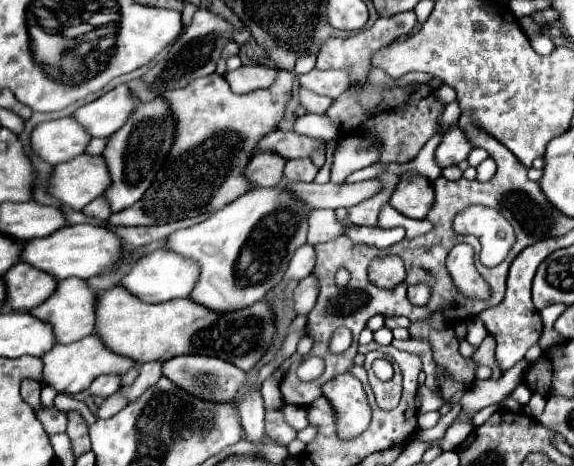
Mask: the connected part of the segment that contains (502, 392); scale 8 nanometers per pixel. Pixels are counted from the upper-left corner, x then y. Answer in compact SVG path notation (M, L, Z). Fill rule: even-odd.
M520 361L516 367L512 367L510 371L506 371L506 375L502 375L500 379L486 379L486 381L476 381L464 395L462 395L462 411L466 415L476 415L480 409L490 407L490 405L498 405L500 401L504 401L516 385L522 383L522 375L526 371L526 361Z

